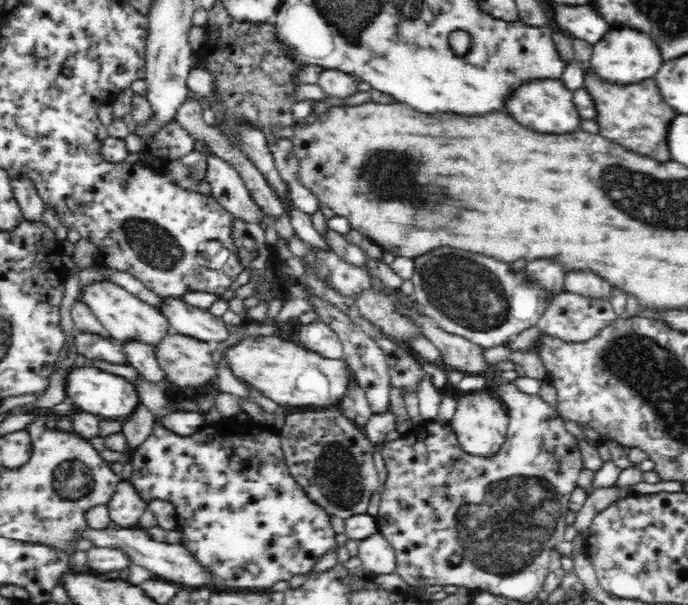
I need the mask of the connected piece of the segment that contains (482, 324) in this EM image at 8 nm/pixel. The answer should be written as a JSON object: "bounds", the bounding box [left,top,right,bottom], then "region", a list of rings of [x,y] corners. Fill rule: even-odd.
{"bounds":[410,244,568,348],"region":[[[450,244],[430,248],[428,252],[414,258],[414,272],[410,279],[414,286],[412,297],[420,303],[424,315],[434,318],[446,332],[468,337],[484,348],[507,344],[512,336],[536,325],[557,294],[568,293],[564,286],[558,292],[547,289],[524,268],[514,268],[512,262],[504,262],[482,252],[462,250]]]}

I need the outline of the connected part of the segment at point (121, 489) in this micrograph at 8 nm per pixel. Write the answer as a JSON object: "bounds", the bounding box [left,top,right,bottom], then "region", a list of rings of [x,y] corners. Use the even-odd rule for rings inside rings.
{"bounds":[107,478,146,527],"region":[[[120,478],[107,504],[110,518],[121,527],[138,526],[140,515],[146,509],[145,501],[136,483]]]}

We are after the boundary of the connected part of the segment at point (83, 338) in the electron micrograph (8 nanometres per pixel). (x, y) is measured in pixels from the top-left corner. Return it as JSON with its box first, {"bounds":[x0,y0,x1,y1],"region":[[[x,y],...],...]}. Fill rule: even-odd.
{"bounds":[74,332,126,364],"region":[[[81,332],[74,336],[74,348],[78,355],[86,359],[102,359],[126,364],[120,344],[96,334]]]}

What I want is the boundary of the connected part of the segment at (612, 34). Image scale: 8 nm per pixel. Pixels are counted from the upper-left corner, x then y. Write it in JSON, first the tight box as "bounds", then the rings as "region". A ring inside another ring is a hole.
{"bounds":[589,22,664,83],"region":[[[618,22],[608,24],[606,32],[592,45],[594,49],[589,61],[590,67],[602,77],[616,83],[637,83],[652,78],[664,62],[656,38],[650,32],[632,28],[628,24],[618,24]]]}

